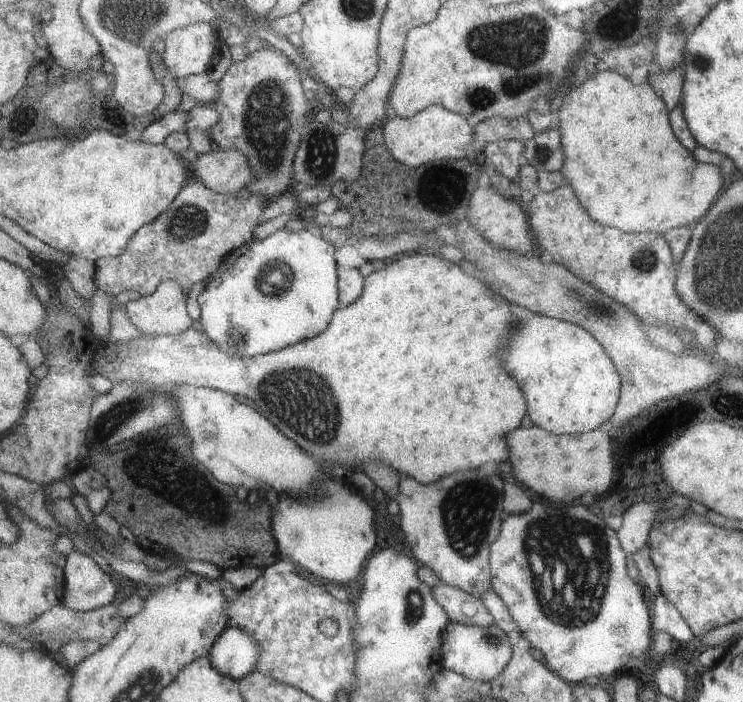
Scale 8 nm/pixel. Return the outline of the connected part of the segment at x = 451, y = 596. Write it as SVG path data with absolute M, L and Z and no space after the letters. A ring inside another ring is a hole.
M441 584L439 588L432 587L432 590L451 622L483 628L496 624L492 612L476 596L445 584Z

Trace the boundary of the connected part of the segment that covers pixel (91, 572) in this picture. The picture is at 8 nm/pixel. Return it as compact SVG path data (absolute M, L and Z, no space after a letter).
M73 551L68 554L68 565L65 567L65 606L78 611L94 611L113 604L117 598L117 586L113 578L99 564L84 553Z

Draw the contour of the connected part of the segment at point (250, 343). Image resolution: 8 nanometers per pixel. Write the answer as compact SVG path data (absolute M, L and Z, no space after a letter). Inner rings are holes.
M315 225L300 231L281 228L266 239L253 238L240 249L234 250L221 263L219 270L207 280L204 289L199 290L197 300L201 308L200 321L209 340L230 357L245 358L283 350L323 334L341 304L340 278L337 272L339 267L333 254L335 247L320 237Z

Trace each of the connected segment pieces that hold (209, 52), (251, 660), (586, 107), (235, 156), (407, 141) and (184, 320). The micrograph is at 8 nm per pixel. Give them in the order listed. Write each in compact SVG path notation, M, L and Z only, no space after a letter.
M197 23L174 30L164 40L163 60L168 72L177 77L192 77L207 73L220 53L219 34L211 23Z
M227 628L217 638L208 657L218 671L240 681L260 661L260 644L248 631Z
M613 71L595 73L580 87L570 88L566 92L557 115L560 118L557 129L564 148L561 174L564 178L567 176L573 190L577 190L581 206L585 206L585 210L589 210L601 226L611 226L625 232L661 234L681 224L687 226L699 220L712 206L723 181L719 169L715 165L695 162L673 138L667 122L666 106L649 84L634 84Z
M215 147L207 154L198 155L197 159L190 163L190 172L192 177L204 182L205 186L222 195L237 195L254 179L254 172L248 156L237 149L226 151Z
M431 106L415 118L396 116L394 119L387 119L382 127L386 146L392 155L398 161L416 167L427 162L468 158L470 155L467 155L467 146L472 146L473 138L476 138L474 123L473 126L469 126L469 122L463 116L453 114L443 106Z
M168 280L162 282L152 295L141 297L137 301L129 301L125 308L133 324L149 336L180 335L193 326L193 320L187 312L187 293L179 282Z

